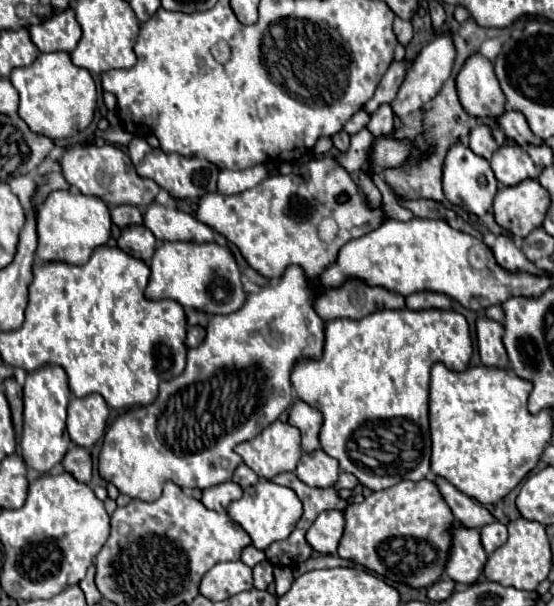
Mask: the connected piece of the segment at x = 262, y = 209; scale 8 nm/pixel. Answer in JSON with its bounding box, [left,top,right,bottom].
[196,156,386,282]

